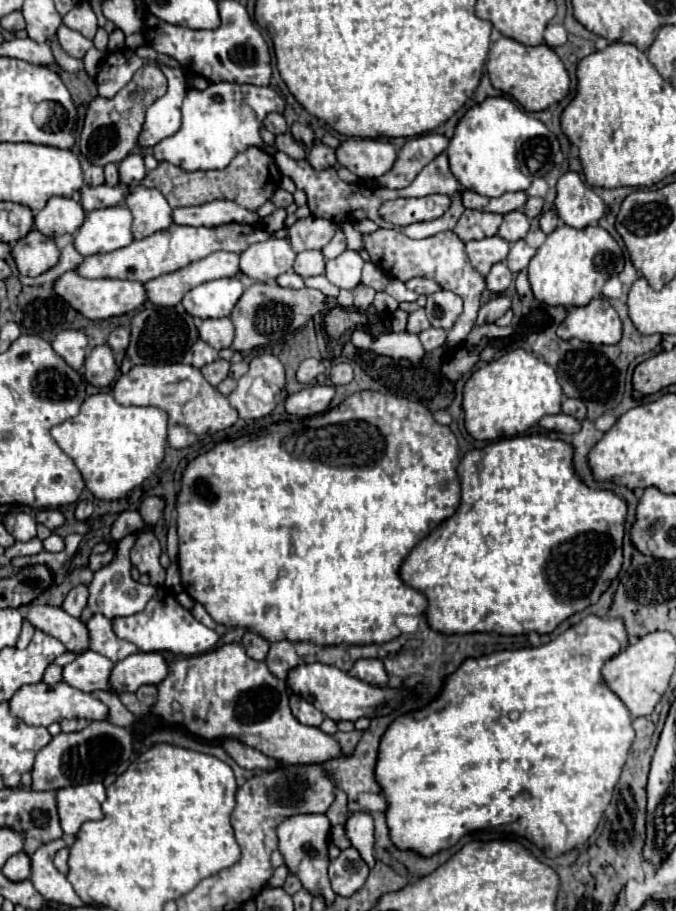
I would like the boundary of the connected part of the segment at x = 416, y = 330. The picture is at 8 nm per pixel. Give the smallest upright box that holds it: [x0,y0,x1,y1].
[408,308,430,334]

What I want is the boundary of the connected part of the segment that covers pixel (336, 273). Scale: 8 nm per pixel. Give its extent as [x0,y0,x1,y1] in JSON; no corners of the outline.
[326,250,364,290]

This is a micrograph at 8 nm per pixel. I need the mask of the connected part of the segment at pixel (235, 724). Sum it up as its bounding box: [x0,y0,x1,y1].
[150,644,340,764]

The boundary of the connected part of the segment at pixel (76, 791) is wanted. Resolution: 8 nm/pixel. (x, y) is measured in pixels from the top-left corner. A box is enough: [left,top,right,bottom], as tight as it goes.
[56,782,106,838]

